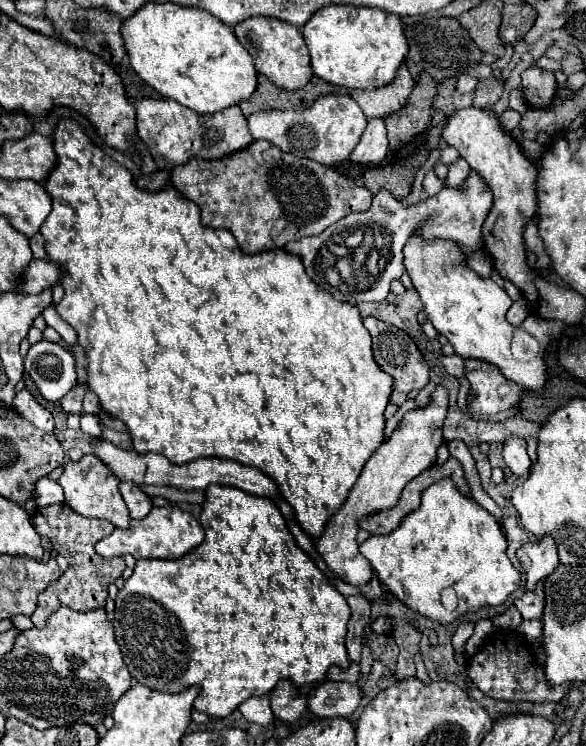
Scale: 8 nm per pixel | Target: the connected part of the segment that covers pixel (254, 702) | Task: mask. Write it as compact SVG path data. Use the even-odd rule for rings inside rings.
M262 696L262 698L250 698L246 700L244 704L240 704L238 708L242 712L242 716L248 720L248 722L258 722L262 726L268 726L272 724L274 720L274 714L270 710L270 700L268 696Z

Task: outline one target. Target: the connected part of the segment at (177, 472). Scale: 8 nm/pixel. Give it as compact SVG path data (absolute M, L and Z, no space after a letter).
M92 438L90 442L92 452L104 460L106 466L110 466L110 470L124 482L134 482L134 484L152 484L152 486L170 486L176 490L204 490L208 484L222 484L222 486L236 486L240 490L246 490L248 494L256 494L256 496L268 496L268 498L278 498L280 490L276 488L276 484L260 470L252 468L252 466L244 466L236 460L224 460L224 458L200 458L188 464L172 464L168 462L168 458L164 458L162 454L140 454L134 448L124 450L120 446L114 446L110 440L106 438Z

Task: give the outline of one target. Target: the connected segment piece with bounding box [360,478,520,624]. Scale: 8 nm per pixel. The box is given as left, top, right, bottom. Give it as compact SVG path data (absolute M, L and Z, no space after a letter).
M442 478L424 490L420 508L404 516L396 530L390 534L370 534L370 538L360 546L360 552L378 572L384 590L408 604L418 614L438 620L440 624L450 624L464 612L474 612L482 606L504 604L506 598L518 588L520 572L508 560L506 548L508 540L498 520L476 500L460 494L452 478Z

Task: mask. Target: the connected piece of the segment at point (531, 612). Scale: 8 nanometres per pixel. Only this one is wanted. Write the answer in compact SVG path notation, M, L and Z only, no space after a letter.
M540 582L540 586L536 586L536 590L526 592L520 600L514 602L514 606L520 610L524 620L540 620L544 602L546 602L544 600L544 582Z

